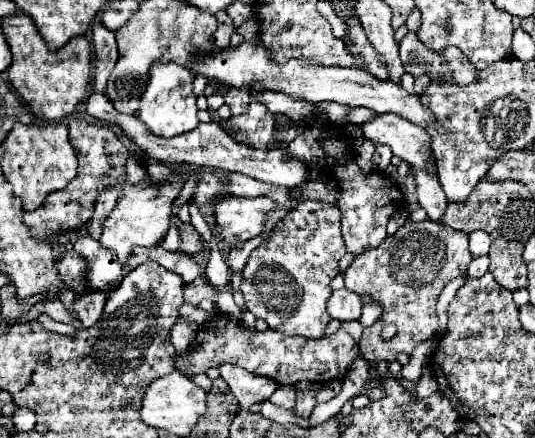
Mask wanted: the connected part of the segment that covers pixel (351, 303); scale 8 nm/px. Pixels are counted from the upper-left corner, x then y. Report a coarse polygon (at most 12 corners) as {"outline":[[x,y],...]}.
{"outline":[[349,289],[333,291],[327,311],[337,321],[361,317],[361,297]]}

